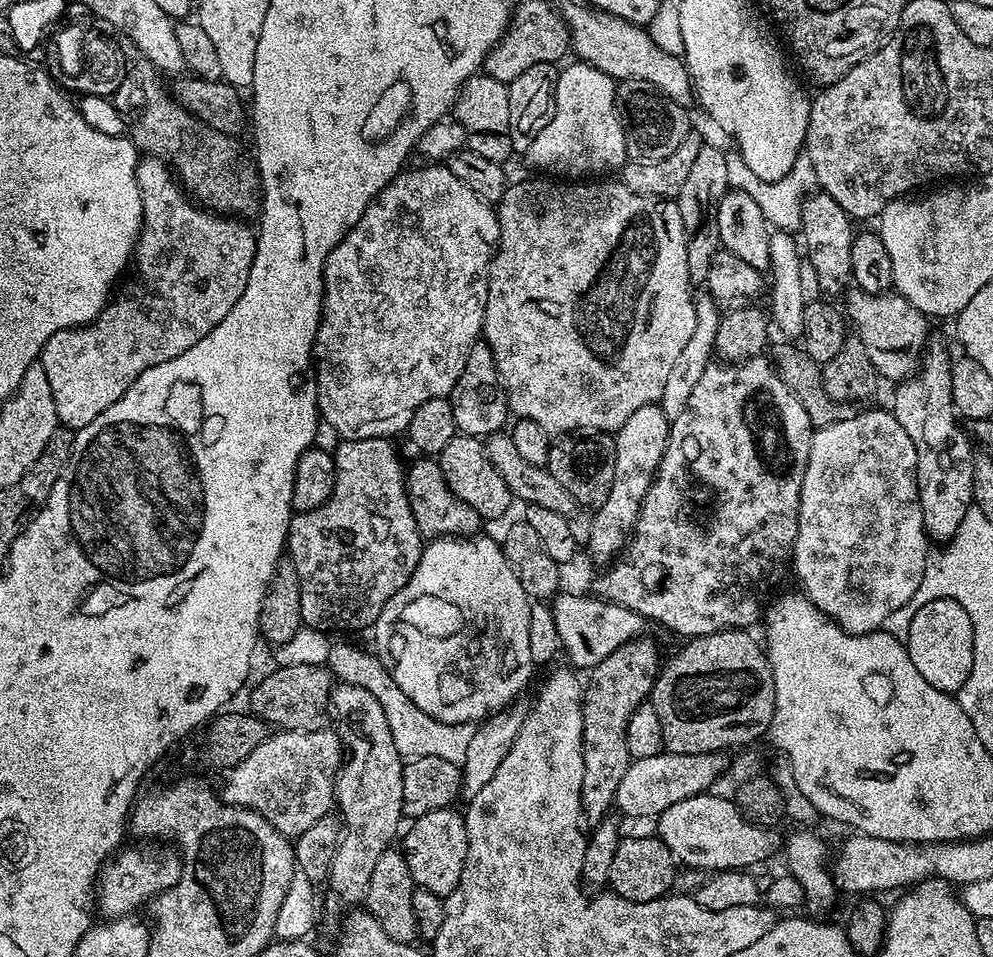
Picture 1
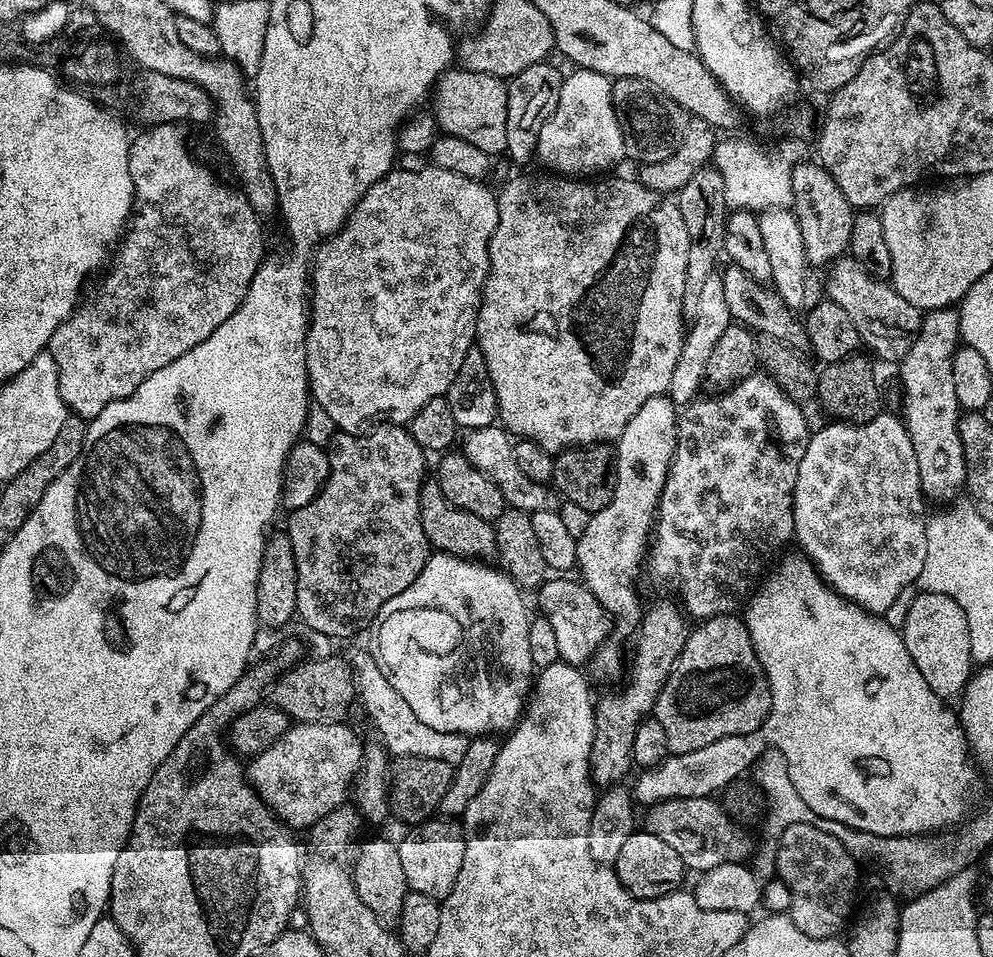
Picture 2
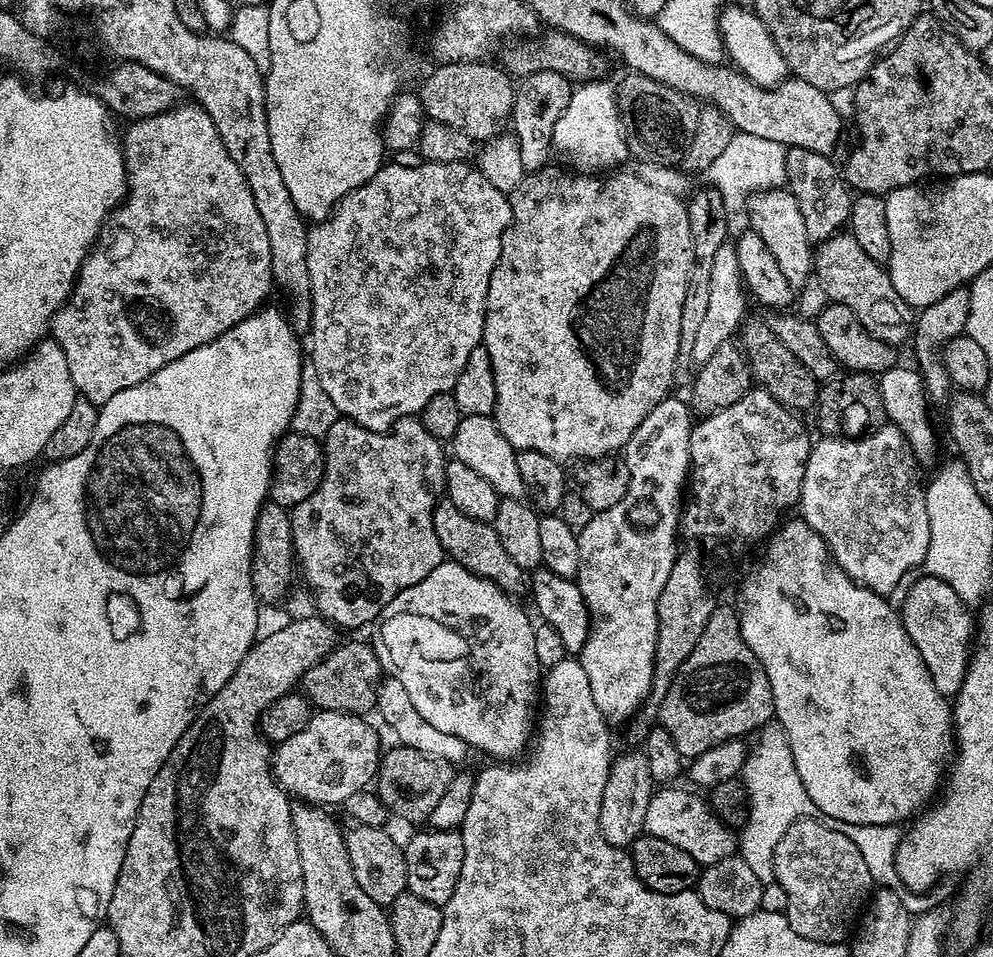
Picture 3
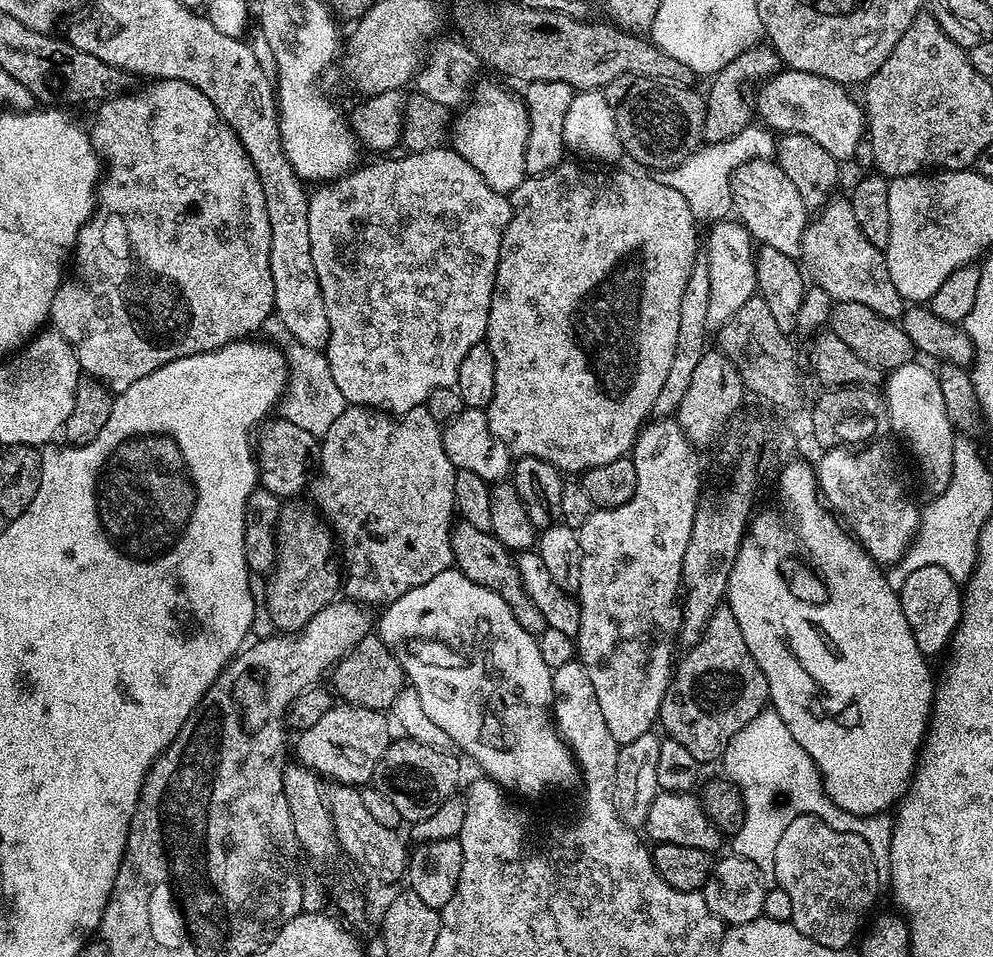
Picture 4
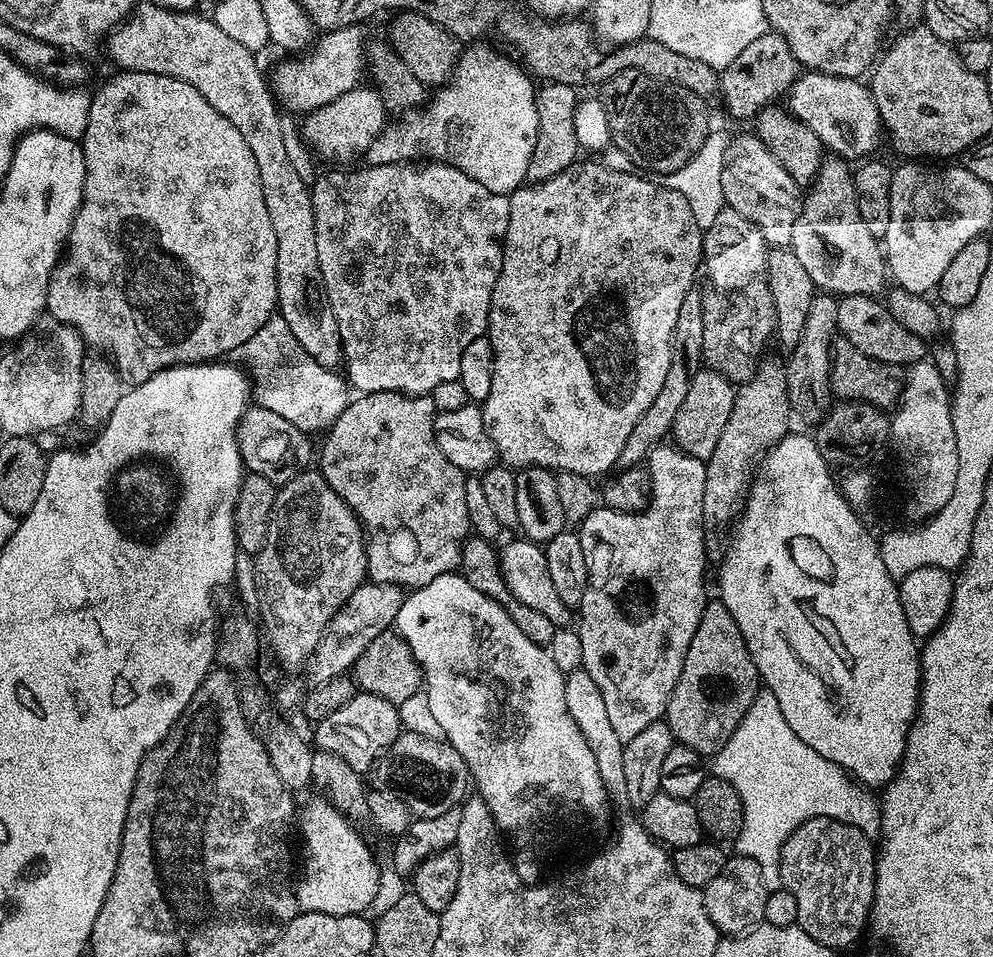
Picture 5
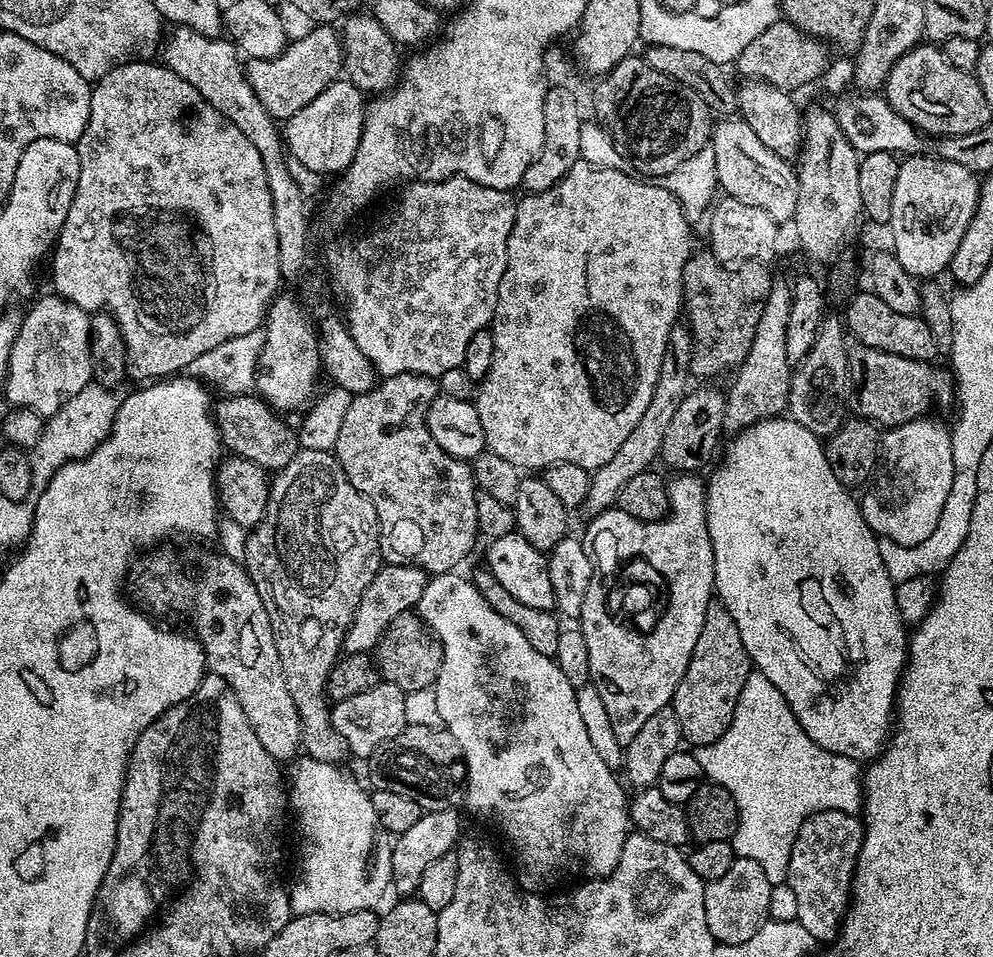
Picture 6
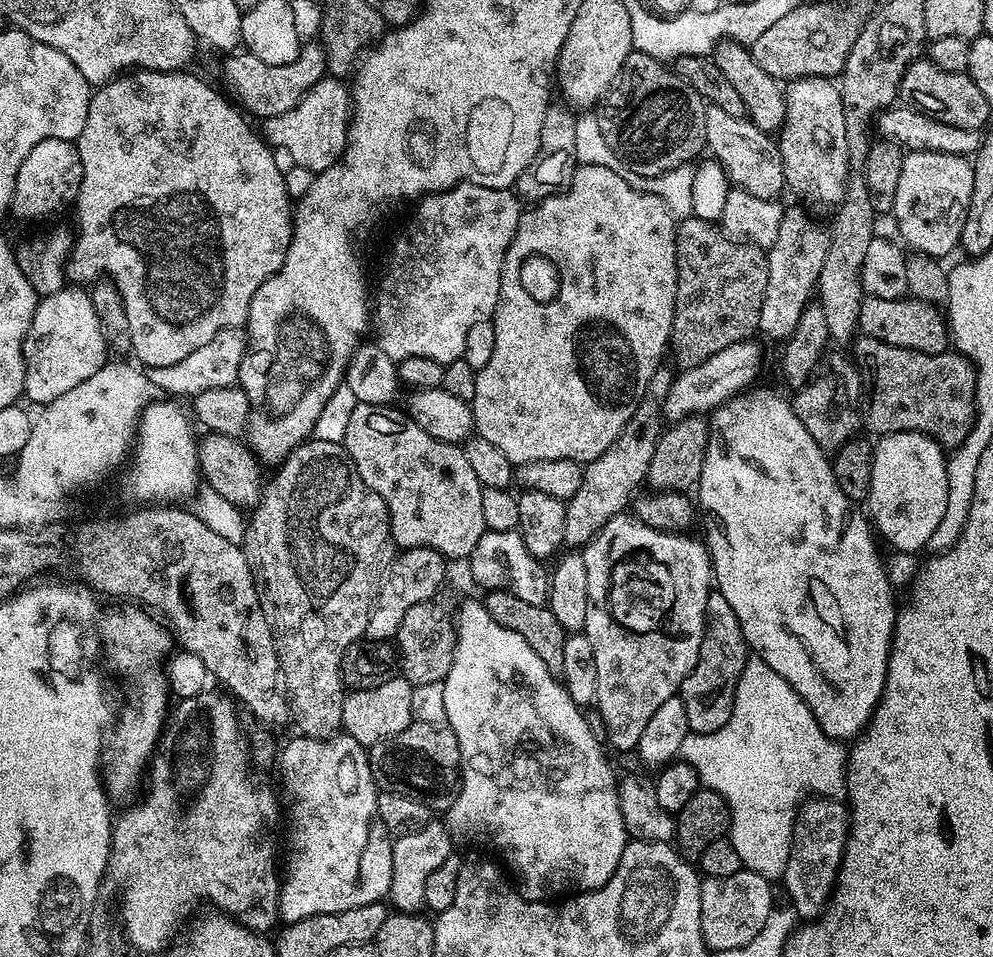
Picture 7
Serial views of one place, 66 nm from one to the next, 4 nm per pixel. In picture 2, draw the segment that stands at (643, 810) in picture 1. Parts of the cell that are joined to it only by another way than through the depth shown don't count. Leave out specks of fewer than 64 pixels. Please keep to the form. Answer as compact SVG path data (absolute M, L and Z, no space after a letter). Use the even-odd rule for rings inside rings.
M764 725L747 734L718 738L699 750L670 754L662 763L638 774L640 776L632 785L633 799L649 808L670 798L711 797L723 791L730 782L741 779L747 769L753 769L757 761L770 751L775 751L775 747L768 736L768 727Z

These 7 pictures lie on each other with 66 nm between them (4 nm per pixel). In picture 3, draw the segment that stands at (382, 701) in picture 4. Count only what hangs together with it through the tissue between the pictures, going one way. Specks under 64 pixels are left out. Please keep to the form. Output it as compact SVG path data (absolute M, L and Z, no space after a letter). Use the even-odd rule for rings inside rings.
M348 644L337 646L305 674L302 681L313 709L321 712L363 713L363 708L376 708L376 694L382 683L380 659L376 656L375 647L368 644Z

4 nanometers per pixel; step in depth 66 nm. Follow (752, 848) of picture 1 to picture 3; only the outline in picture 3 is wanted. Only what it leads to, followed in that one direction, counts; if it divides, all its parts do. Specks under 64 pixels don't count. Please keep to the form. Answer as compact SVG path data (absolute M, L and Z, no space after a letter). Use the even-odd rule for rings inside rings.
M660 786L653 791L650 806L646 806L644 832L678 846L690 854L700 866L722 862L722 858L733 855L738 848L738 840L733 829L728 828L712 813L712 805L705 797L703 800L684 788L676 787Z

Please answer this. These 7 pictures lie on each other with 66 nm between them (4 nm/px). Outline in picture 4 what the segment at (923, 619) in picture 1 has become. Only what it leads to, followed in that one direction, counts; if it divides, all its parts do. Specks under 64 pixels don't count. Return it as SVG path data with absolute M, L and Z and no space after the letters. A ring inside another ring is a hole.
M924 566L908 574L898 591L902 612L910 623L919 649L930 658L935 657L934 654L941 655L951 643L952 635L961 620L963 591L959 581L952 578L942 566Z

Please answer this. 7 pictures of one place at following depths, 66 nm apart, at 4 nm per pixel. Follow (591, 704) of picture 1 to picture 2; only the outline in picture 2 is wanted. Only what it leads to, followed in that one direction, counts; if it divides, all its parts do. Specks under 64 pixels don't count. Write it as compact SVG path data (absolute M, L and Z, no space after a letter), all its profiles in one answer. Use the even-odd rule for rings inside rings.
M679 603L656 604L643 613L635 637L636 649L630 652L630 667L627 669L628 681L621 692L608 692L595 701L596 729L590 763L592 764L592 782L597 789L603 790L621 783L620 780L628 771L633 771L632 751L634 750L634 734L638 734L638 726L649 719L656 707L656 699L666 686L672 673L676 659L686 646L686 638L690 631L690 620L682 611Z

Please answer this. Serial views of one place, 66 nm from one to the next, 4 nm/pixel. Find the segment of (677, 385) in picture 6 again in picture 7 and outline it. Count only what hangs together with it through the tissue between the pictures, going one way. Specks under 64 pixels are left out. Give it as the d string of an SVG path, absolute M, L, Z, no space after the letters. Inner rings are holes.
M667 367L657 368L650 378L648 389L640 409L626 422L626 426L618 434L618 438L598 458L584 464L582 486L578 486L578 494L566 501L566 534L565 541L569 545L583 546L590 543L598 530L610 522L610 518L621 515L629 507L630 501L637 495L639 484L643 485L648 478L650 458L654 458L656 444L662 431L662 405L674 379Z

